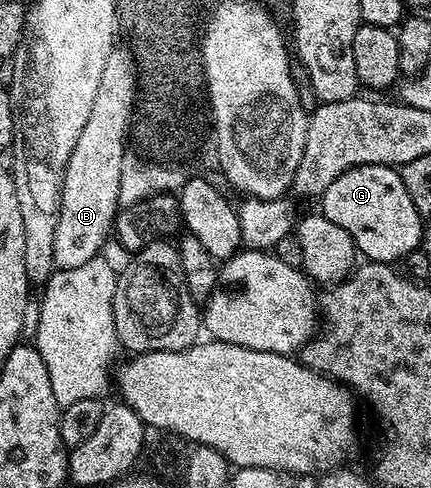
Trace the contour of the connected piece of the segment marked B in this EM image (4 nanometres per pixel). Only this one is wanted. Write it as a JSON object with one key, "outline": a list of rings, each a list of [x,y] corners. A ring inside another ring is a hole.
{"outline":[[[125,48],[113,49],[107,56],[107,64],[103,64],[103,77],[91,103],[91,116],[87,116],[87,124],[79,132],[79,141],[65,169],[59,224],[55,224],[55,264],[59,270],[79,268],[79,264],[98,257],[104,251],[101,249],[105,241],[114,233],[114,219],[119,211],[120,168],[127,158],[125,142],[127,146],[138,92],[132,53]]]}

